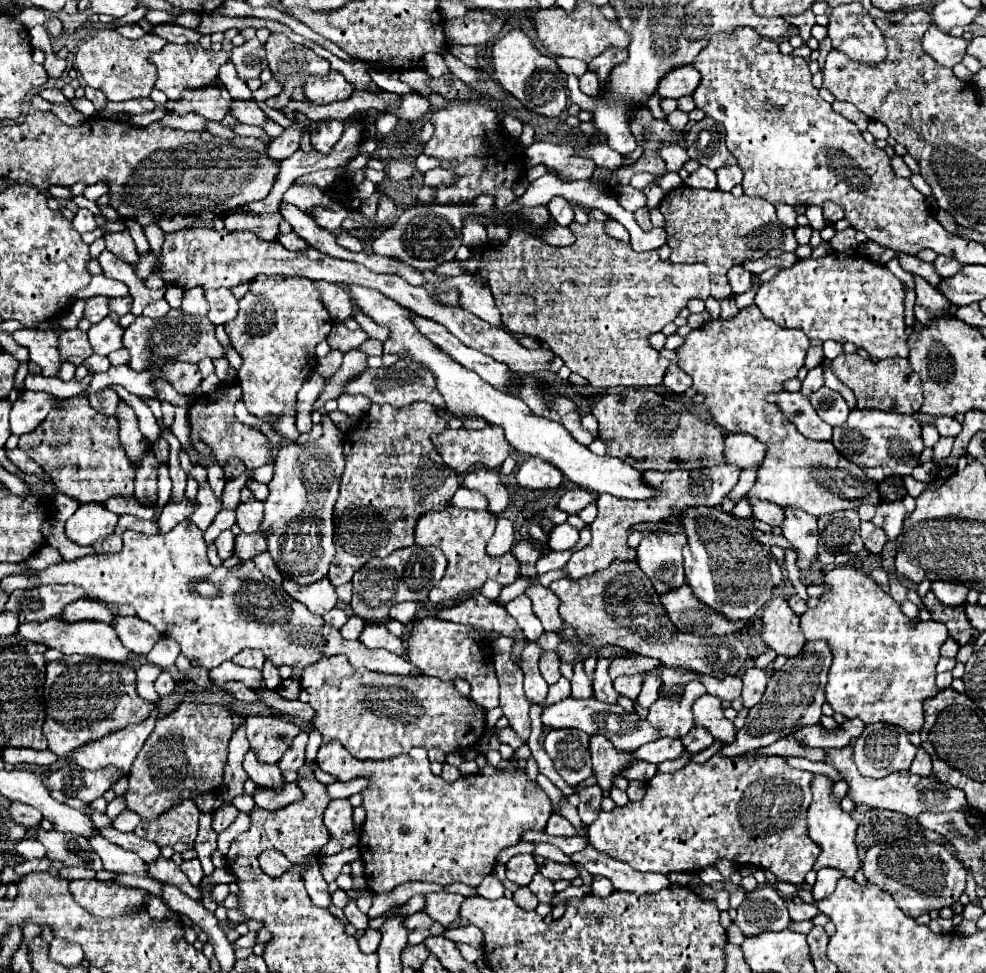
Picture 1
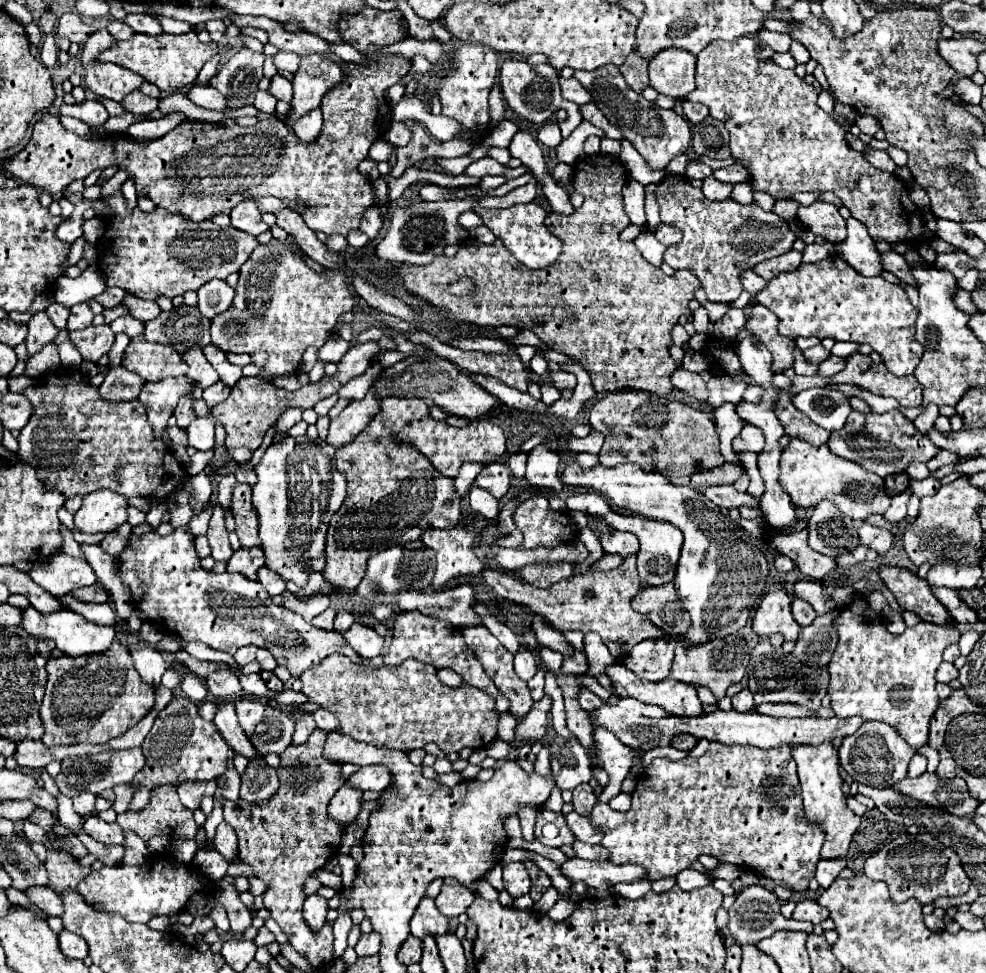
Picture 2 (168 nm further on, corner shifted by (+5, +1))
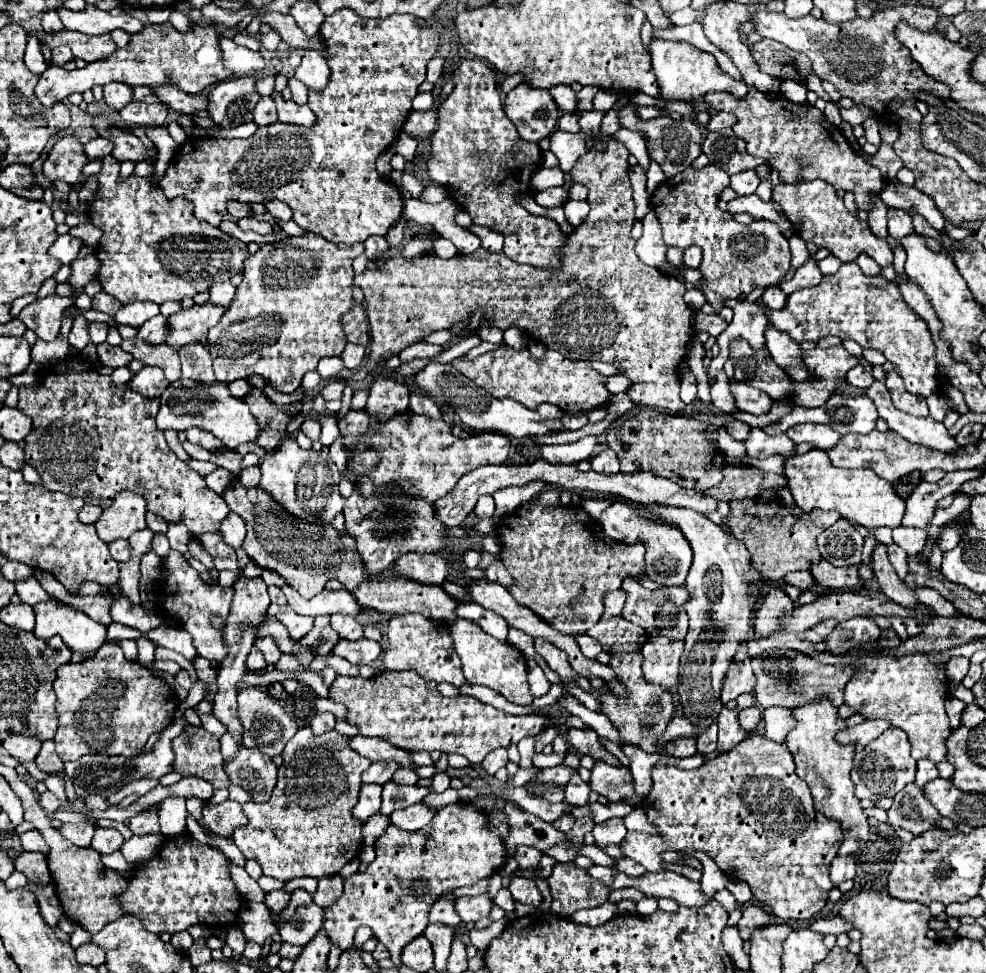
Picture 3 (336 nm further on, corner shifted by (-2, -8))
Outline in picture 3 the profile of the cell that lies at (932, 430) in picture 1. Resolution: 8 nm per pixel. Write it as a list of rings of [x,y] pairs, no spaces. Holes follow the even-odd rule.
[[[933,393],[933,395],[927,397],[927,405],[929,405],[929,413],[931,413],[931,417],[933,417],[935,421],[943,421],[945,413],[949,411],[945,399],[943,399],[941,395],[937,395],[937,393]]]

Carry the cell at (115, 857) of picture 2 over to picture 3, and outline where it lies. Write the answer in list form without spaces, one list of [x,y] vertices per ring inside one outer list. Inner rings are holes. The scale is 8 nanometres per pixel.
[[[65,823],[59,833],[67,839],[71,839],[77,847],[89,847],[91,845],[91,837],[95,833],[95,825],[93,823]]]

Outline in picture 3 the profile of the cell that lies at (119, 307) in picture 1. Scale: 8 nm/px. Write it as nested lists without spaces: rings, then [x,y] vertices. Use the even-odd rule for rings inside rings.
[[[101,291],[101,293],[97,293],[97,295],[91,299],[91,307],[113,317],[113,315],[121,309],[121,303],[115,301],[115,297],[111,297],[111,295],[107,295],[107,293]]]

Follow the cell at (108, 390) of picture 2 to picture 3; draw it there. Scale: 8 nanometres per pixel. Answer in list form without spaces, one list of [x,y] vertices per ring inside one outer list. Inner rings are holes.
[[[143,367],[131,381],[129,387],[143,397],[161,397],[163,391],[169,387],[169,381],[163,377],[163,371],[159,367]]]

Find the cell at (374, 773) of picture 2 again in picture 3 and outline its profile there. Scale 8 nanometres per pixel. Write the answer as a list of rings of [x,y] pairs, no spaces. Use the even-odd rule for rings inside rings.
[[[401,767],[395,775],[393,775],[393,781],[401,783],[401,785],[415,785],[419,781],[417,773],[411,769],[411,767]]]

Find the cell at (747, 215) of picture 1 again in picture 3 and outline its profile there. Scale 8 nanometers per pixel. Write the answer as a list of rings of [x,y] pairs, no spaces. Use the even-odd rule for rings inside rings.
[[[711,163],[703,169],[687,167],[683,173],[665,179],[651,195],[651,207],[661,223],[665,245],[679,249],[687,249],[691,245],[701,247],[701,291],[705,293],[707,301],[715,307],[715,313],[721,311],[723,297],[737,299],[739,295],[749,295],[755,287],[771,287],[791,267],[789,241],[779,233],[775,223],[753,221],[749,225],[741,225],[733,219],[731,213],[725,213],[717,207],[721,190],[730,184],[730,176],[725,175],[727,173],[723,173],[723,169],[717,169]]]

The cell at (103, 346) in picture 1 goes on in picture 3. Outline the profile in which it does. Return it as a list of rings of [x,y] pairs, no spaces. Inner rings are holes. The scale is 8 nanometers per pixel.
[[[161,313],[153,319],[149,319],[145,325],[139,327],[139,337],[151,343],[163,343],[167,337],[167,317]]]

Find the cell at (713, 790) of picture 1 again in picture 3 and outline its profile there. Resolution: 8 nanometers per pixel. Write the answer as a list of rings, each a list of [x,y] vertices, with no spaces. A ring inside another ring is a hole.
[[[753,735],[753,737],[747,737],[745,741],[741,741],[735,749],[731,749],[731,751],[727,751],[727,753],[715,757],[715,759],[705,761],[705,763],[703,763],[699,769],[695,769],[695,771],[683,771],[683,769],[673,767],[673,765],[657,763],[651,773],[653,773],[653,789],[651,789],[651,793],[643,799],[643,805],[641,805],[641,807],[645,809],[649,821],[651,821],[661,833],[659,833],[659,835],[647,835],[647,833],[629,831],[627,837],[621,841],[621,849],[625,851],[627,857],[631,857],[631,859],[635,859],[637,863],[641,863],[647,871],[659,871],[659,869],[663,869],[663,867],[661,867],[661,865],[663,865],[663,861],[661,861],[661,851],[665,851],[665,849],[687,849],[687,847],[689,847],[689,849],[703,851],[703,853],[707,853],[707,855],[719,865],[719,869],[721,869],[725,875],[735,875],[735,873],[737,873],[737,879],[747,881],[749,887],[751,887],[751,891],[753,891],[753,897],[755,897],[761,905],[765,905],[775,917],[779,917],[779,919],[785,921],[785,923],[791,921],[791,919],[811,919],[815,913],[819,913],[819,911],[825,907],[827,897],[829,897],[829,891],[835,887],[835,885],[831,883],[831,879],[829,879],[829,865],[831,865],[831,861],[835,859],[837,851],[839,851],[839,845],[841,845],[841,841],[843,841],[843,833],[841,833],[837,821],[831,821],[831,819],[823,817],[821,813],[815,813],[815,809],[813,809],[813,799],[811,799],[811,791],[809,791],[807,783],[797,777],[797,773],[795,773],[795,763],[793,763],[793,757],[791,757],[787,745],[775,743],[775,741],[767,739],[765,735]]]

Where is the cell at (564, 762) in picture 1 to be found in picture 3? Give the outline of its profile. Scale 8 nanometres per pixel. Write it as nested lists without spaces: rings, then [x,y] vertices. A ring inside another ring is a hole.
[[[573,773],[573,777],[571,777],[569,785],[565,787],[565,801],[567,801],[569,805],[583,807],[583,805],[587,805],[589,793],[591,793],[589,785],[587,785],[585,781],[581,781],[579,773]]]

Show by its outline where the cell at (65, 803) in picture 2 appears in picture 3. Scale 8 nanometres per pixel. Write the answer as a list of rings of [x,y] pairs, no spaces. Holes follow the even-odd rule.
[[[49,775],[43,783],[47,785],[47,789],[49,789],[51,793],[55,793],[55,795],[61,799],[61,805],[65,807],[65,805],[67,805],[67,795],[65,795],[65,789],[63,789],[63,779]]]

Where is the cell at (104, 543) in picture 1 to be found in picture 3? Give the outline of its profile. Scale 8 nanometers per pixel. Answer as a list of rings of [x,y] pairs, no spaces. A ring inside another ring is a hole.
[[[123,539],[109,543],[109,553],[115,561],[127,561],[131,557],[131,545]]]

